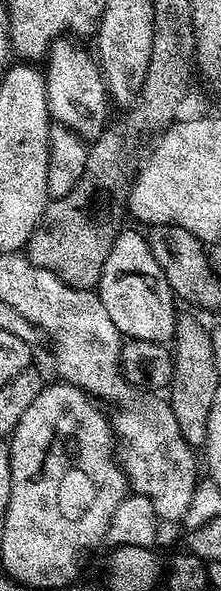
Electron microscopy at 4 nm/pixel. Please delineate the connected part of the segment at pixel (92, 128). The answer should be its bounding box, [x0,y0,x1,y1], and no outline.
[45,36,109,140]

